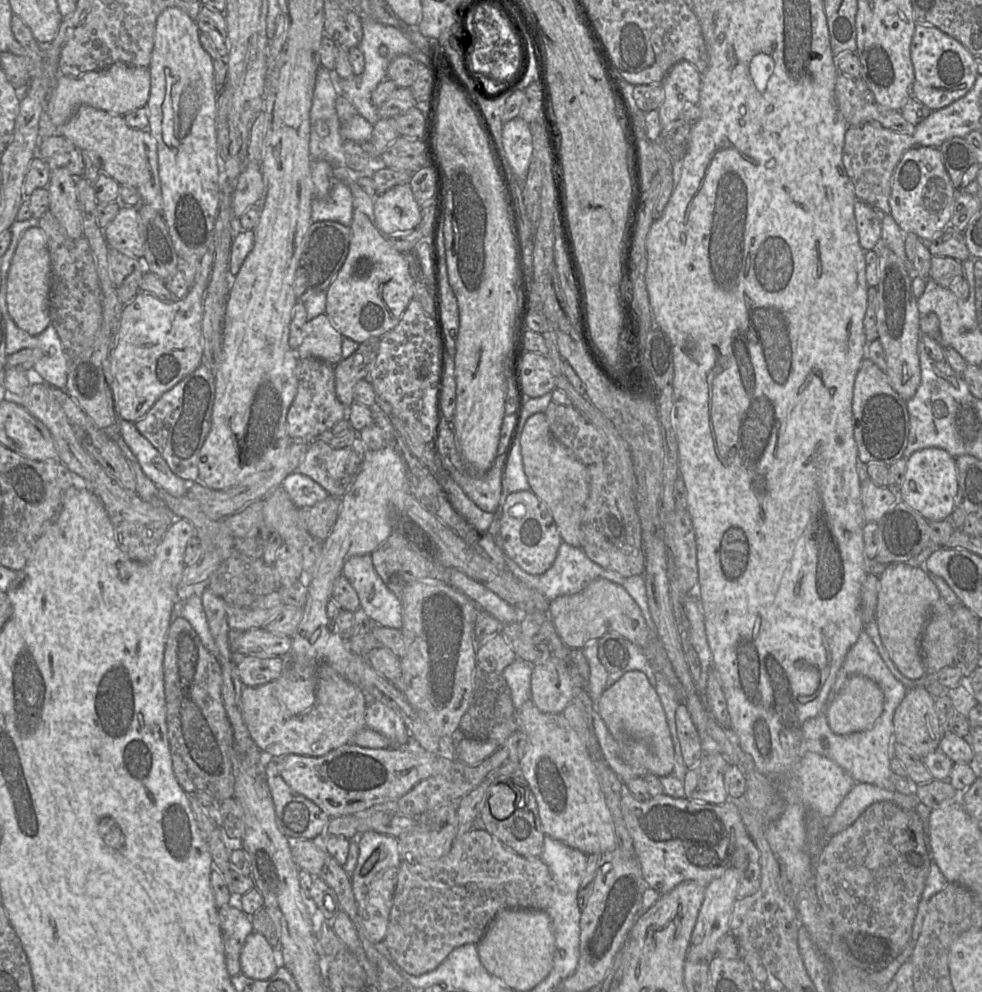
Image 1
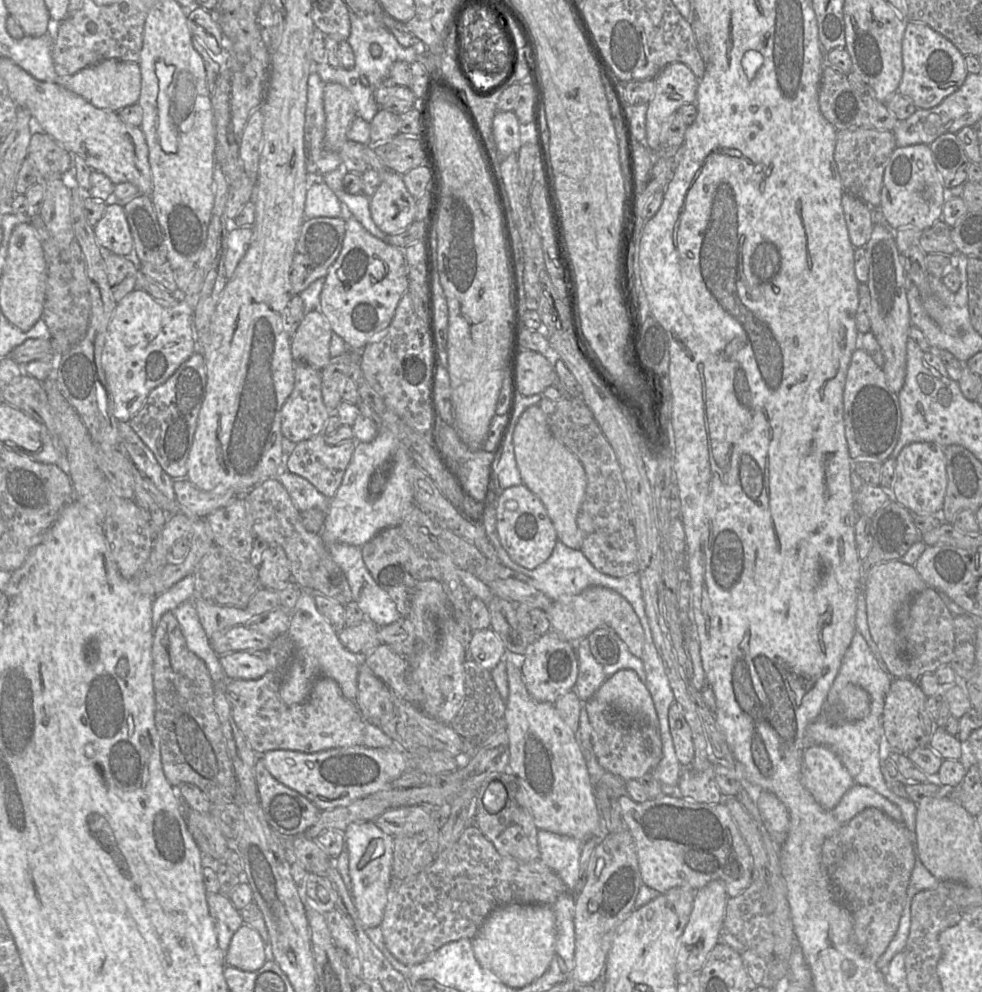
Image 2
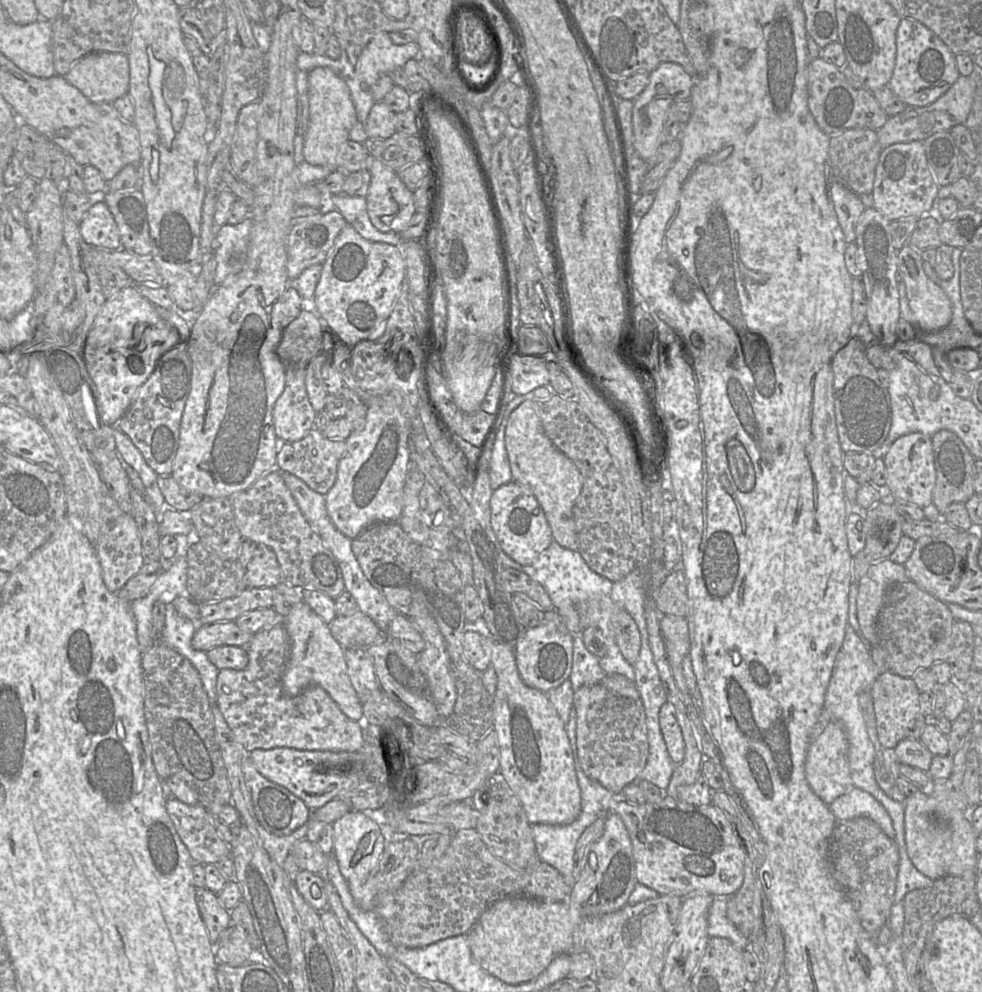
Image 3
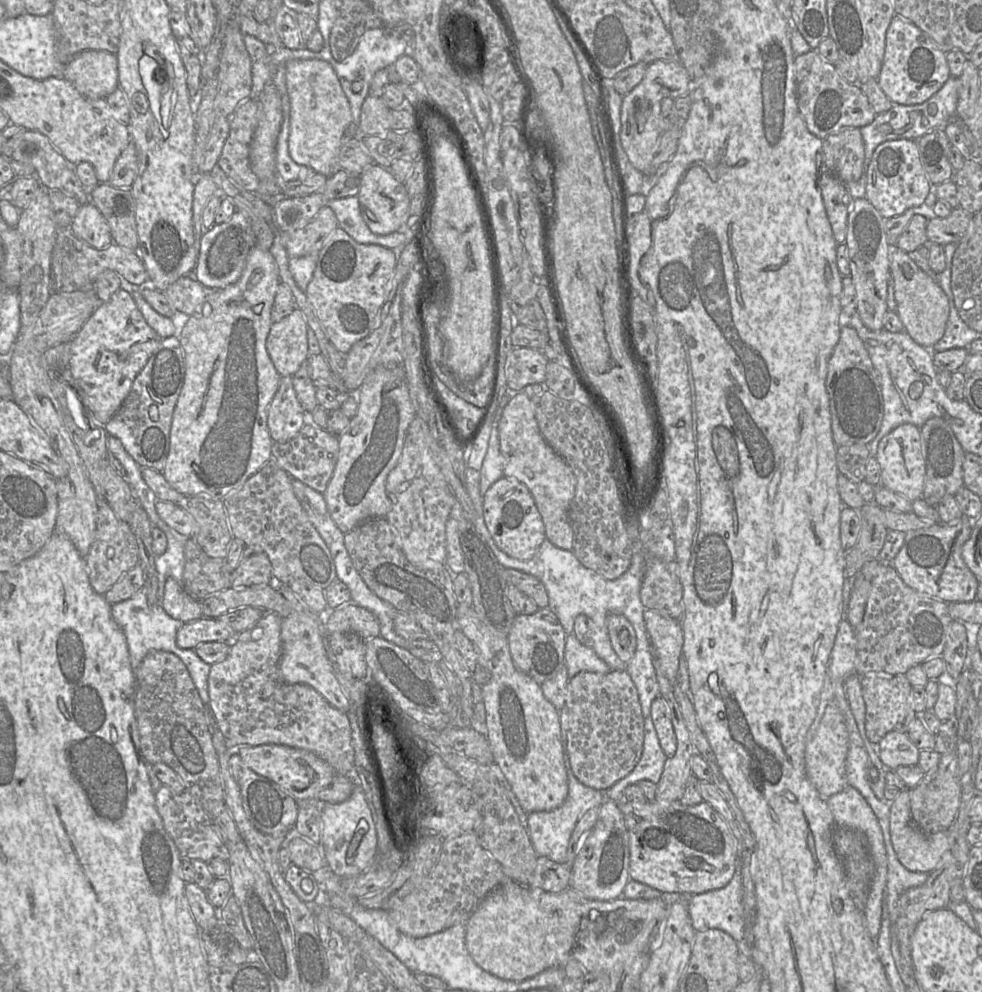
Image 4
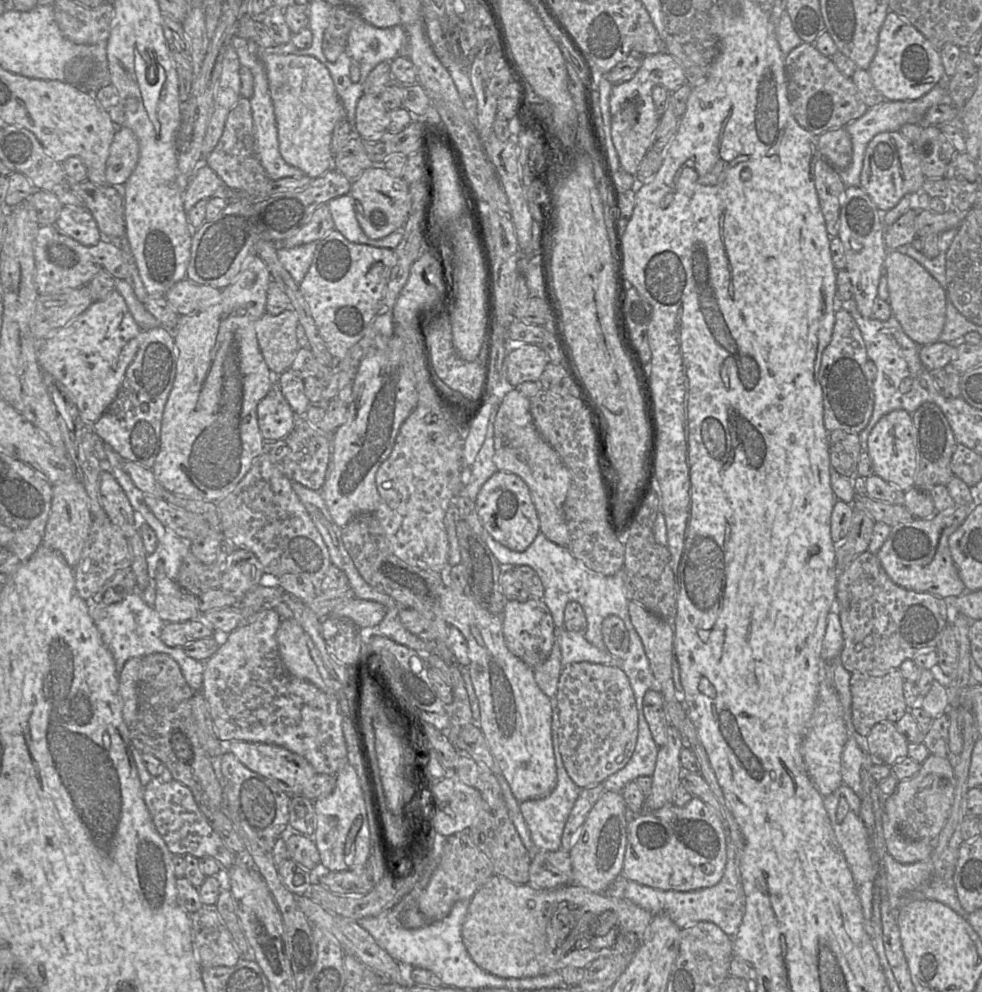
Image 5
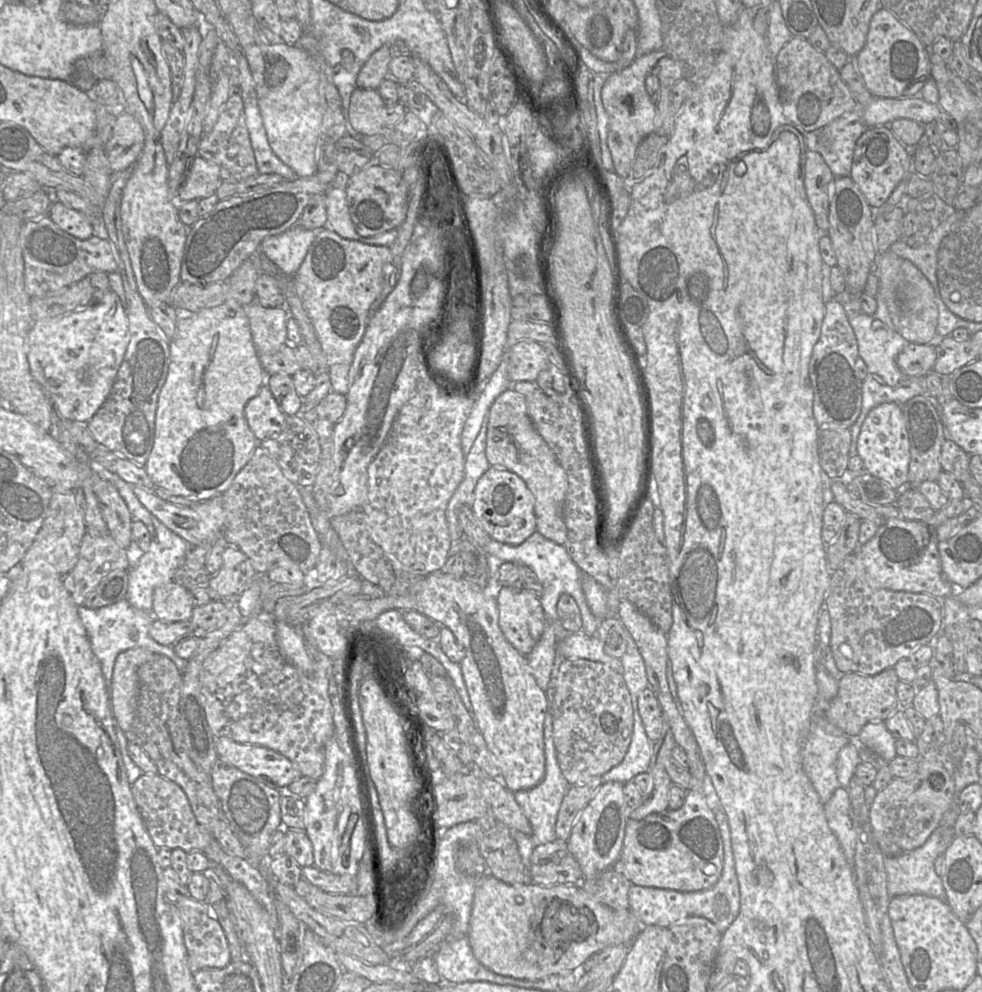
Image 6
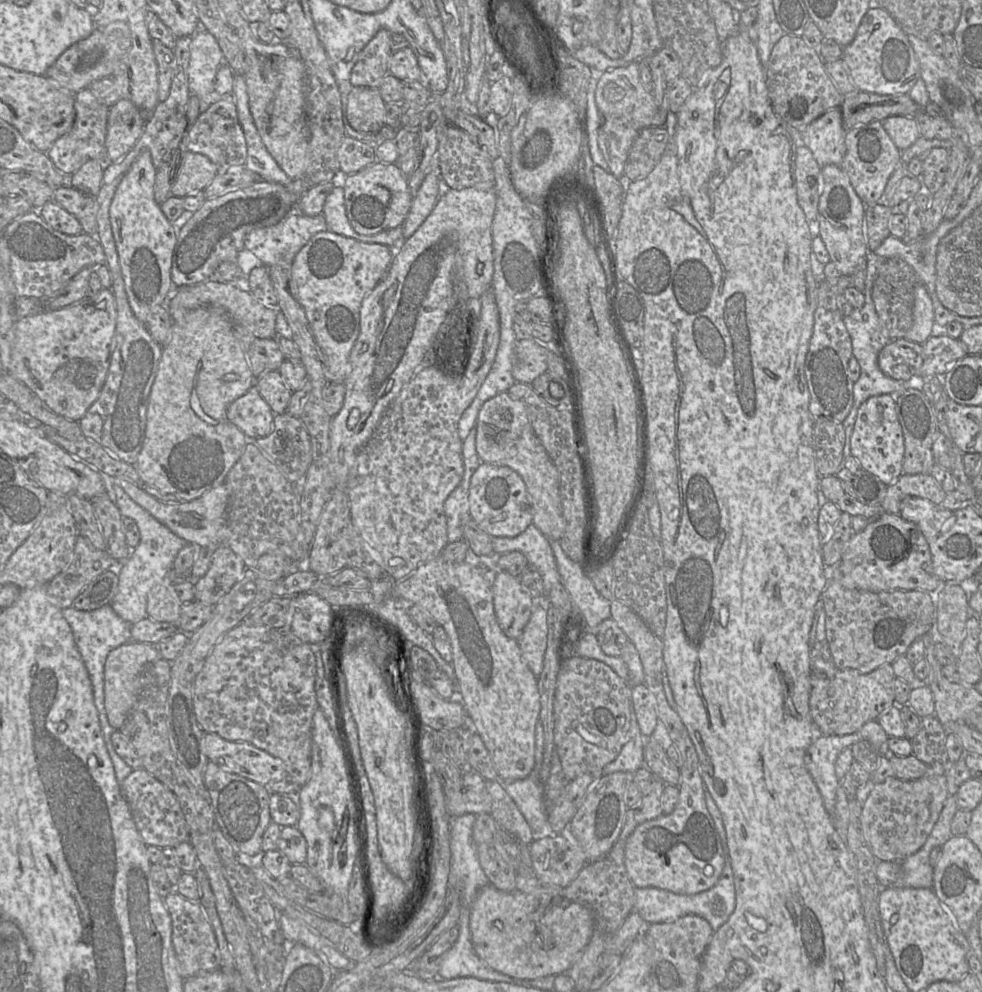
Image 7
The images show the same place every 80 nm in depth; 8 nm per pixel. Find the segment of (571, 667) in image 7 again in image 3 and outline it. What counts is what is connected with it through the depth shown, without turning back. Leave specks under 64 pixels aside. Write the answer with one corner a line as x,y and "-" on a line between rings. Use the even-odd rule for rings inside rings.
602,682
584,685
574,691
573,706
576,711
576,745
579,764
584,773
599,782
612,793
621,793
623,788
637,782
649,756
646,715
641,699
624,698
609,690

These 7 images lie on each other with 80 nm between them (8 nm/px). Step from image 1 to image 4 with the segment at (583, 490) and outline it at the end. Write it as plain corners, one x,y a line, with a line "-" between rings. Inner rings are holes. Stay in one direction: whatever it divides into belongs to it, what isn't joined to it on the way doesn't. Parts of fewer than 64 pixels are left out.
525,393
517,394
505,406
498,434
504,459
504,475
516,478
530,490
542,516
546,538
557,547
572,551
574,534
568,512
575,496
576,476
542,436
535,417
534,403

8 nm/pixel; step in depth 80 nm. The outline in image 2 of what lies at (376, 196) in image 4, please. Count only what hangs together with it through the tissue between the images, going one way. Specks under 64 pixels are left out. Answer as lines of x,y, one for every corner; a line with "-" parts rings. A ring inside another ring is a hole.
364,146
370,169
382,175
382,181
370,197
370,211
377,227
387,235
403,232
416,220
417,200
407,189
402,175
389,170
372,146

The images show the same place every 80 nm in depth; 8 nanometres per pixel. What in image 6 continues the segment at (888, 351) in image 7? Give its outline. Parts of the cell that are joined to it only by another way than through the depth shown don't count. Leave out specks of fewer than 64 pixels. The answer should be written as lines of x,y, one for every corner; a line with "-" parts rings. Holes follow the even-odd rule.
910,343
897,356
896,363
905,375
923,377
933,371
936,358
935,345

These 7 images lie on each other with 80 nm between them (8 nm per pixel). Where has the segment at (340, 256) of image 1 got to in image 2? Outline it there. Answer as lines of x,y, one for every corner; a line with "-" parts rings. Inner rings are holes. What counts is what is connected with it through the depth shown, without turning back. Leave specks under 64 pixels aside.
316,217
304,220
290,272
290,283
294,294
299,295
316,280
324,279
341,252
345,233
346,222
342,217

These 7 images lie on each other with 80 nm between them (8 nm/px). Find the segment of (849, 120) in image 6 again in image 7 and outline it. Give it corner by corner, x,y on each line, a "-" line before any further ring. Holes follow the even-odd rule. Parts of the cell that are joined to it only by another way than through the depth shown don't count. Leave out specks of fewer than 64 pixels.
833,108
800,131
803,145
813,154
822,168
833,164
840,166
846,151
845,130
840,108

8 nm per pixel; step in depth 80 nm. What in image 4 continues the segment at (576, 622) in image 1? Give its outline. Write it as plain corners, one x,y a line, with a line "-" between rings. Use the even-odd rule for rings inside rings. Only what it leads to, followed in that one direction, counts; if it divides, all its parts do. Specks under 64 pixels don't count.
621,614
608,617
607,630
611,646
618,657
628,663
636,649
636,633
632,624

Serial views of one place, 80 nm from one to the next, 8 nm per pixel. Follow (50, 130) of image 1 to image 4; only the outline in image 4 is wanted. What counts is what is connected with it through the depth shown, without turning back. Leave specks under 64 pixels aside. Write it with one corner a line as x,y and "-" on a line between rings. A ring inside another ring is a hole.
84,51
65,65
63,77
83,96
105,99
119,87
117,56
106,51

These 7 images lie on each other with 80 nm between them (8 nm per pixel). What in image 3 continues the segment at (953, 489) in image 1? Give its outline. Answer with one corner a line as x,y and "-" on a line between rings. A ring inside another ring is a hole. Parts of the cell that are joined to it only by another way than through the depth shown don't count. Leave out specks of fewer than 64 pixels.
919,432
903,435
892,443
883,460
887,472
885,485
893,499
915,504
922,509
932,504
937,476
931,437

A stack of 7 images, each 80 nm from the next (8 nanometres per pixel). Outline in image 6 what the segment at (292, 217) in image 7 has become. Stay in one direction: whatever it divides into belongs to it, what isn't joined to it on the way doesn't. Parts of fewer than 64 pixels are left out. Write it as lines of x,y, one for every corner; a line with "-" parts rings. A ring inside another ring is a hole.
294,226
284,233
265,238
258,251
263,252
286,275
294,277
311,244
322,230

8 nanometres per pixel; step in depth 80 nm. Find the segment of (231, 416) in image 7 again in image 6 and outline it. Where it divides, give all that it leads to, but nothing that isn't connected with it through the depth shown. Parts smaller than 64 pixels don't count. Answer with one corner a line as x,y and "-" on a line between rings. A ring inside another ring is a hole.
262,386
244,408
244,415
256,439
263,441
280,434
285,426
283,413
268,387

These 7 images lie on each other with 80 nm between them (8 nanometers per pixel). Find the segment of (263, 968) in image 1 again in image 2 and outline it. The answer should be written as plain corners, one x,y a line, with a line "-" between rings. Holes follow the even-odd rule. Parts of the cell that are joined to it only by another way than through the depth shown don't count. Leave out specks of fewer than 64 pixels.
242,925
231,939
225,954
225,966
253,972
266,961
266,945
261,935
254,928

